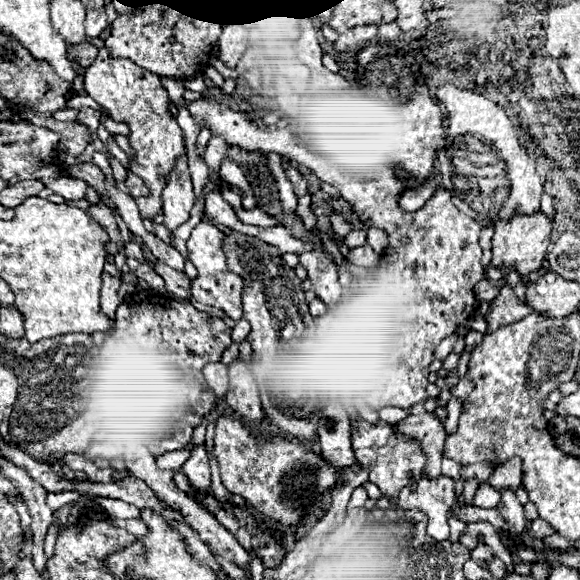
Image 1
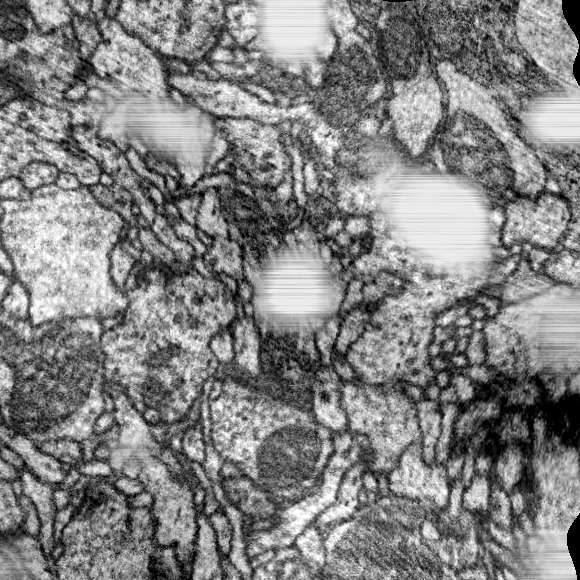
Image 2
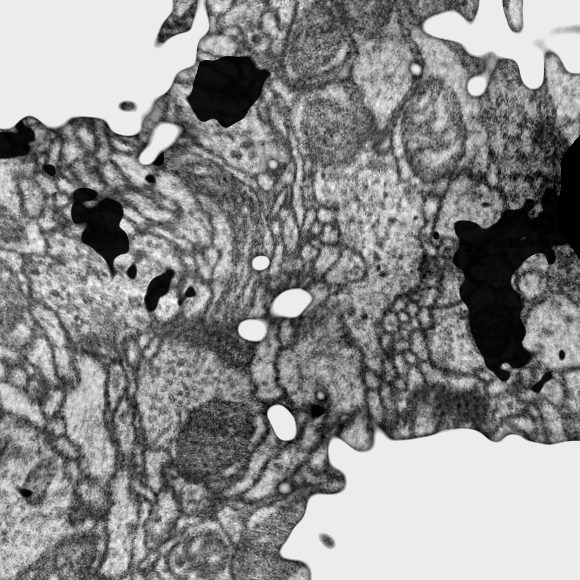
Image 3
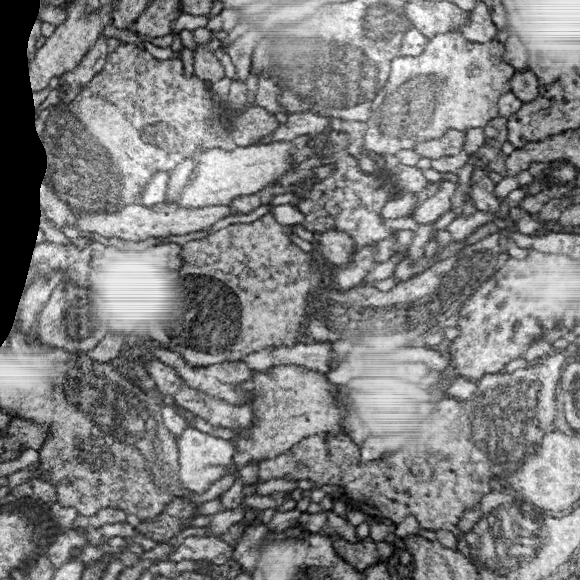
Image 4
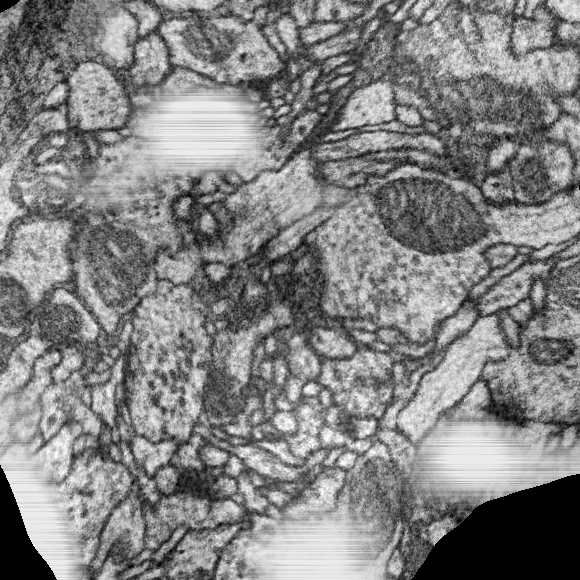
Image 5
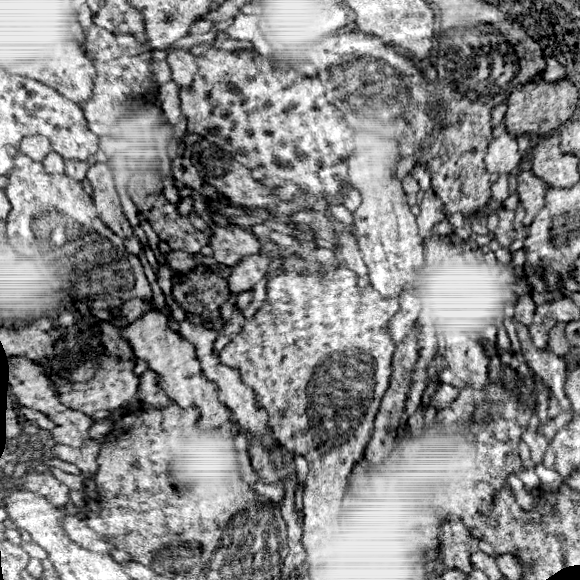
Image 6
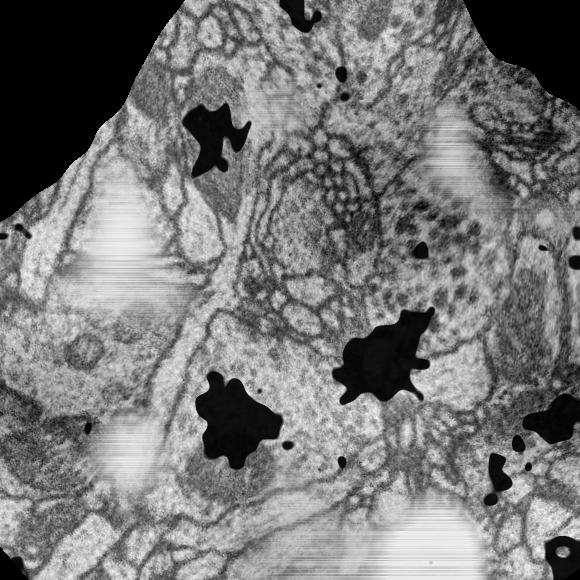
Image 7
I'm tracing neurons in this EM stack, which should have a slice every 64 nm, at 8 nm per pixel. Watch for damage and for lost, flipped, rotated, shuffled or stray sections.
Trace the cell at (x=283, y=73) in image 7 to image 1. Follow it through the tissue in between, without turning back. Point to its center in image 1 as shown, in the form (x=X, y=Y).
(x=14, y=196)

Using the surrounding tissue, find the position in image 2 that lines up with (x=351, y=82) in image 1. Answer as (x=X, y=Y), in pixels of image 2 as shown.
(x=377, y=51)

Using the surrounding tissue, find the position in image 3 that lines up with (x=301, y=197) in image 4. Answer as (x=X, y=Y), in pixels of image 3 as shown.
(x=116, y=327)

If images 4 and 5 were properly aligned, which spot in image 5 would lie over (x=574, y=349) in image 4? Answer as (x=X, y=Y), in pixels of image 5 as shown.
(x=104, y=351)

